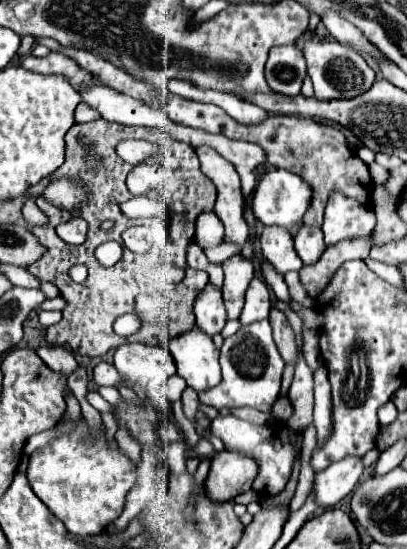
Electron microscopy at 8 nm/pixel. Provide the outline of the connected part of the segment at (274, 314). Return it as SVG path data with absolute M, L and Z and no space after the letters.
M272 308L270 324L274 328L274 342L278 346L280 356L284 358L286 364L296 366L296 362L298 362L298 346L296 346L296 336L294 336L294 330L292 330L286 314L282 310L278 310L278 308Z

